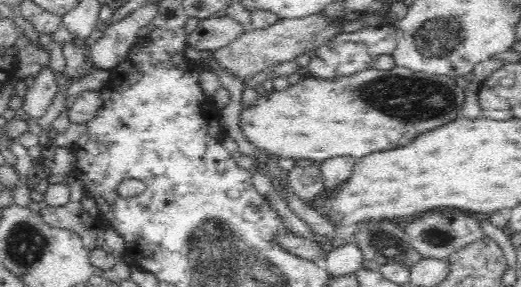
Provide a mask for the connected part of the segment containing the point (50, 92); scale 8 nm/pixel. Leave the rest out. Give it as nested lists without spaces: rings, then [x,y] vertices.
[[[44,67],[34,76],[34,83],[28,88],[24,97],[23,109],[36,120],[45,113],[57,93],[57,89],[59,89],[59,85],[54,70]]]

